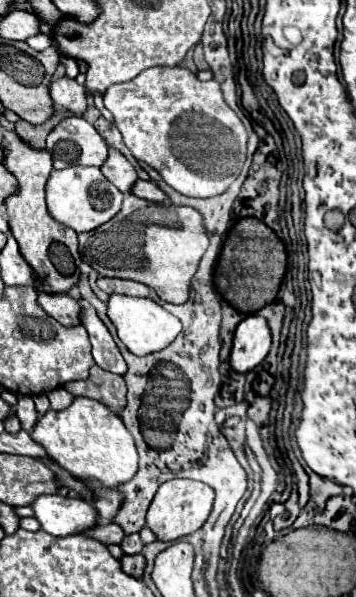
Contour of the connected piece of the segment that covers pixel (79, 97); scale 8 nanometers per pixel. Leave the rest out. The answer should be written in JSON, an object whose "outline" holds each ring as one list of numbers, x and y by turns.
{"outline":[[61,77,61,79,53,81,49,87,49,95,51,95,53,105,57,109,67,109,75,115,83,113,87,107,85,87,79,85,75,79,69,79,69,77]]}

